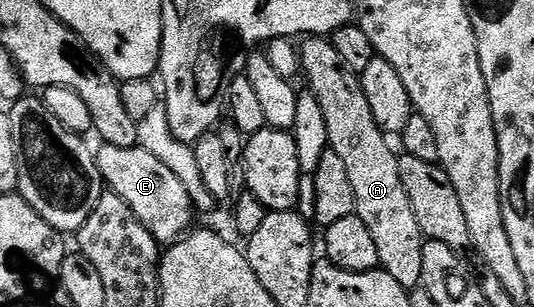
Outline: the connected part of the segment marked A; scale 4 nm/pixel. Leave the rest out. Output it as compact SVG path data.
M309 38L302 44L300 67L303 76L309 79L308 91L313 92L315 98L319 98L319 106L323 106L329 147L343 158L343 166L347 166L351 190L355 190L355 215L367 222L367 230L379 249L380 271L391 274L399 286L412 290L423 278L423 246L427 241L419 230L415 210L411 210L411 198L407 198L407 190L403 190L403 178L399 178L398 153L393 153L392 146L385 141L388 140L386 133L375 122L375 114L371 114L360 75L339 58L332 39Z

